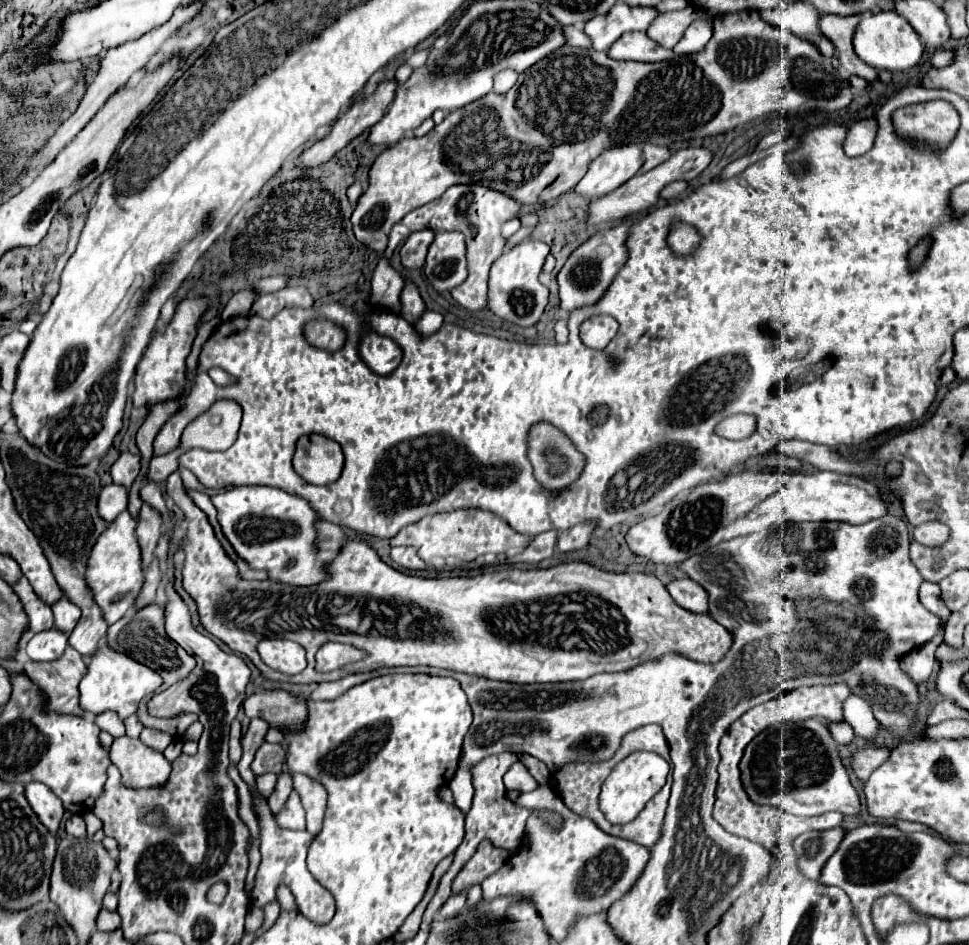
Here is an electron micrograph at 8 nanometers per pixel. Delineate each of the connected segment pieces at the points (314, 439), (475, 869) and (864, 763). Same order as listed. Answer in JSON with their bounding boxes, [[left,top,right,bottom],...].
[[294,435,344,485],[452,841,508,893],[850,745,890,783]]

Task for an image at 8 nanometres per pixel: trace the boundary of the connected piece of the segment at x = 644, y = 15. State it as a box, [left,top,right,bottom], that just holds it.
[584,1,662,51]

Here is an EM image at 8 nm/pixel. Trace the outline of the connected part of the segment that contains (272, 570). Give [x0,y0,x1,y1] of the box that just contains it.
[210,485,324,587]

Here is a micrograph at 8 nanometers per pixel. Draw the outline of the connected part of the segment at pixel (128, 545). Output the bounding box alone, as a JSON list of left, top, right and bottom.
[86,511,142,625]

